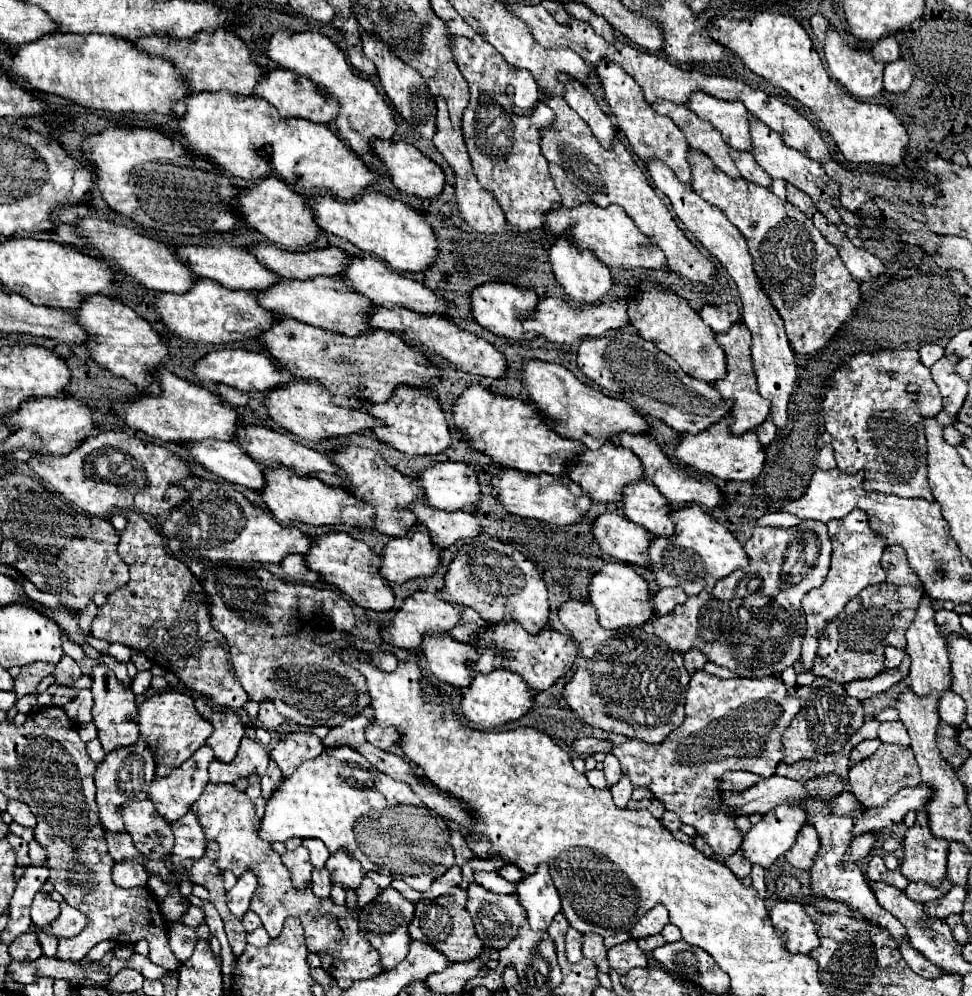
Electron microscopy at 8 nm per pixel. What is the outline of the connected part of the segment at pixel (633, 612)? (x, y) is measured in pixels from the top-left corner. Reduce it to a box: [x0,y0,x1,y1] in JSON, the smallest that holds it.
[588,562,654,630]

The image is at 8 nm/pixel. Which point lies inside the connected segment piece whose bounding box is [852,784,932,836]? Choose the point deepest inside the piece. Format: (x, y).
(894, 810)

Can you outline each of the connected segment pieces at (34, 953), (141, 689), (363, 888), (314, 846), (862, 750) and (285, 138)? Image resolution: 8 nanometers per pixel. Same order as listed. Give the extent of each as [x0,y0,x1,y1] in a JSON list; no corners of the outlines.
[[10,932,42,962],[132,670,152,696],[356,876,382,906],[302,838,330,868],[850,738,880,766],[172,90,376,200]]

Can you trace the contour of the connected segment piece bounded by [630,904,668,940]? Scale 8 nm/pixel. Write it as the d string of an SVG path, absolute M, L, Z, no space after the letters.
M658 904L658 906L654 906L652 910L648 910L648 912L638 920L638 924L630 930L630 936L632 936L634 940L638 940L638 938L652 936L652 934L660 934L666 924L668 924L668 910L666 910L662 904Z

